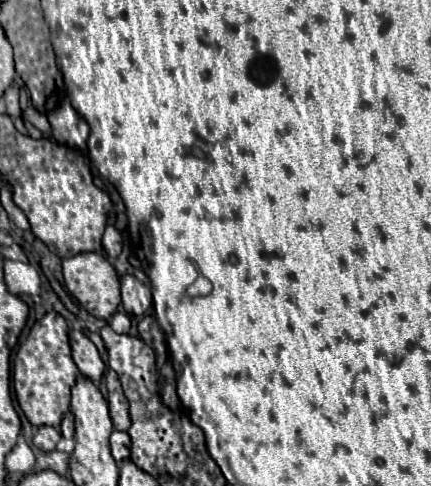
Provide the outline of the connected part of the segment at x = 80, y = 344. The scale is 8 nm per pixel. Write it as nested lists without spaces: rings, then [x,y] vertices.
[[[71,329],[69,335],[71,335],[73,359],[79,367],[79,373],[85,379],[91,379],[95,385],[99,385],[101,377],[103,377],[103,371],[105,371],[105,363],[101,361],[99,353],[97,353],[97,347],[81,331]]]

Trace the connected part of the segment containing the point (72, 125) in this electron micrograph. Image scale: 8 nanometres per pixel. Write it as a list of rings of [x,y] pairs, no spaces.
[[[65,99],[59,109],[47,115],[51,123],[52,136],[65,145],[77,147],[85,151],[85,143],[89,137],[89,125],[87,121],[71,107],[71,103]]]

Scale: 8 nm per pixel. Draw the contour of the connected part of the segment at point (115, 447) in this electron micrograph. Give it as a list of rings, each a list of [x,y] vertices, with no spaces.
[[[113,431],[111,433],[111,455],[115,461],[121,461],[131,455],[131,437],[125,431]]]

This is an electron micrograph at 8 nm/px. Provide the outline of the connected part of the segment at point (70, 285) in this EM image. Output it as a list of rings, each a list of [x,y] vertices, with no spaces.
[[[79,253],[75,257],[63,259],[63,277],[65,285],[71,291],[71,295],[81,303],[81,307],[99,317],[99,319],[111,319],[121,303],[119,295],[119,277],[113,265],[99,253]]]

